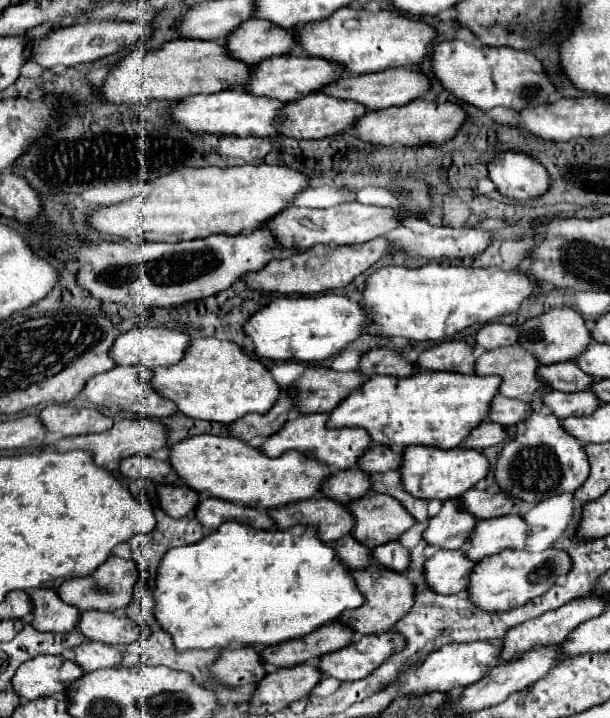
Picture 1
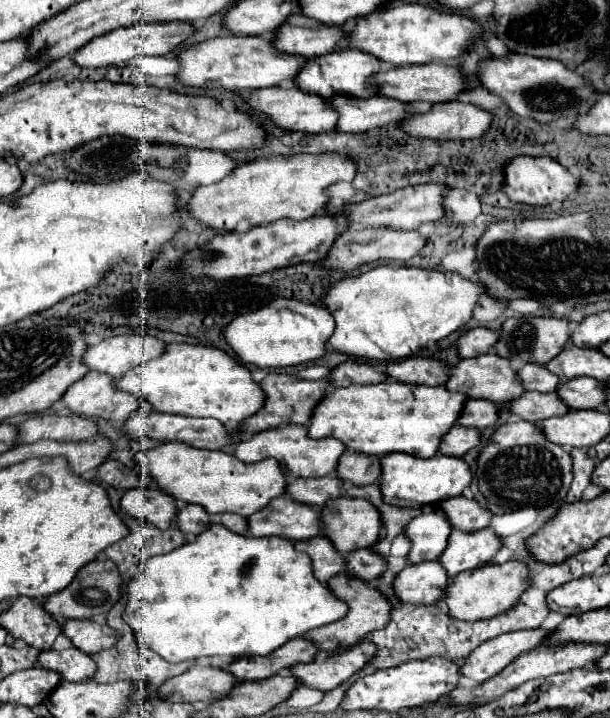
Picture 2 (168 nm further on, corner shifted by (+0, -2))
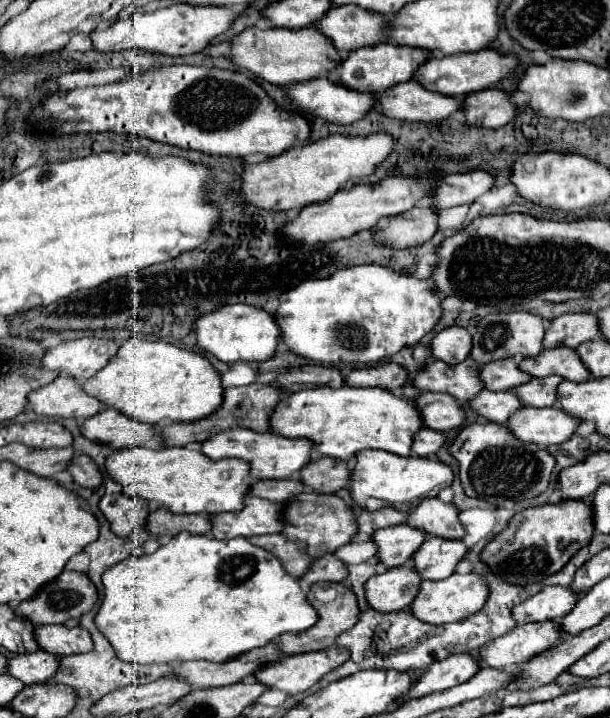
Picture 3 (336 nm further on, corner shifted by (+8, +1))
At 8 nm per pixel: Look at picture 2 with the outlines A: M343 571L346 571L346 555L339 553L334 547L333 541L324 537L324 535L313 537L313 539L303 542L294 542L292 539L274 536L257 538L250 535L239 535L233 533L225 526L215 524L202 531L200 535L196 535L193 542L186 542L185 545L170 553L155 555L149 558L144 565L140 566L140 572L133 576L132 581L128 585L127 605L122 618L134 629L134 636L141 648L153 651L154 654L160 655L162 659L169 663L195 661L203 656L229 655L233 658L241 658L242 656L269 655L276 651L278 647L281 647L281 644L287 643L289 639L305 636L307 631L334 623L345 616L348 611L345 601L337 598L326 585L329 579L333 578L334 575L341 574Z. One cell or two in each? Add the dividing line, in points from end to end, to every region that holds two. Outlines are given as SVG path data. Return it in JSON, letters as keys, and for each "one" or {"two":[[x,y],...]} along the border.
{"A":{"two":[[295,542],[294,545],[301,549],[310,559],[312,572],[322,582],[326,583]]}}

